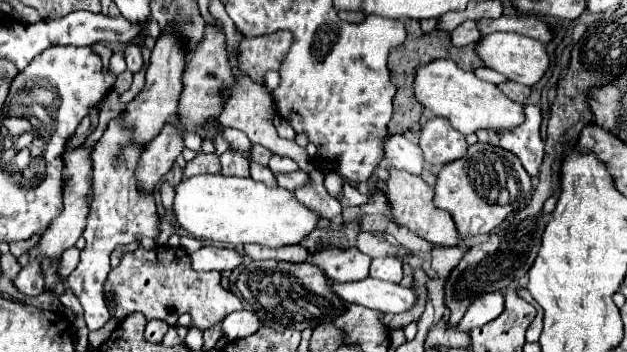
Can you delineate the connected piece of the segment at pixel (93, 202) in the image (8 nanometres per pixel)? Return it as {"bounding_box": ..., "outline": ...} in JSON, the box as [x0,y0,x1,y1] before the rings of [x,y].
{"bounding_box":[66,111,160,331],"outline":[[[120,111],[114,119],[108,121],[108,127],[102,139],[92,149],[92,197],[88,197],[88,215],[82,237],[86,239],[86,247],[80,253],[78,267],[66,277],[66,285],[74,291],[76,299],[84,309],[84,319],[90,331],[100,329],[110,313],[104,305],[104,281],[110,271],[110,253],[128,243],[136,243],[140,237],[158,239],[160,235],[160,217],[156,211],[156,203],[144,203],[136,195],[136,169],[140,155],[144,153],[144,145],[134,141],[134,131],[126,129],[120,123],[124,111]]]}

